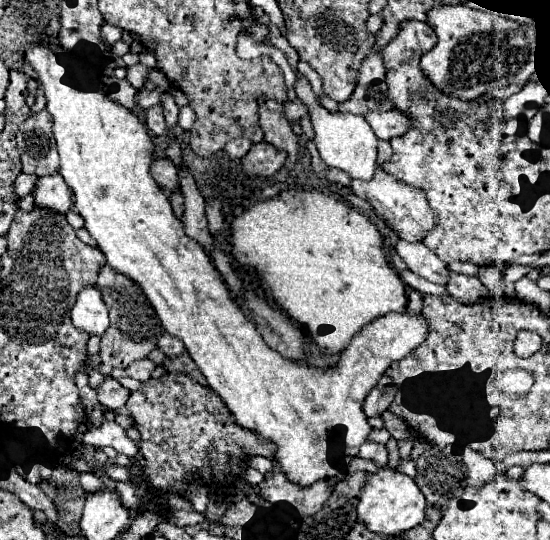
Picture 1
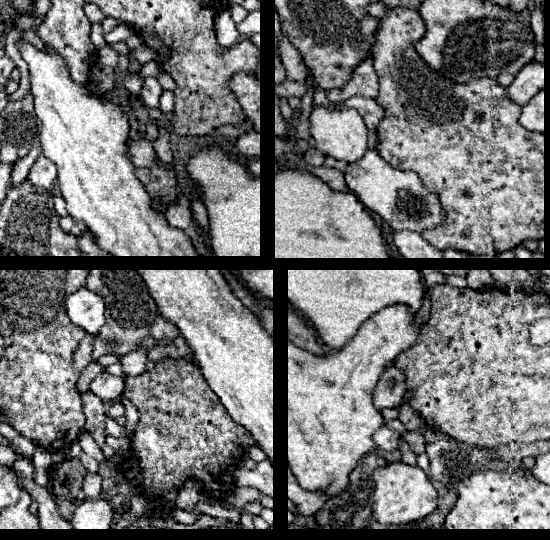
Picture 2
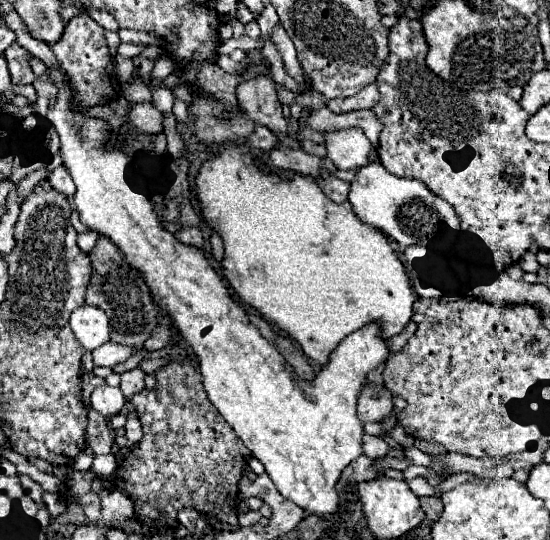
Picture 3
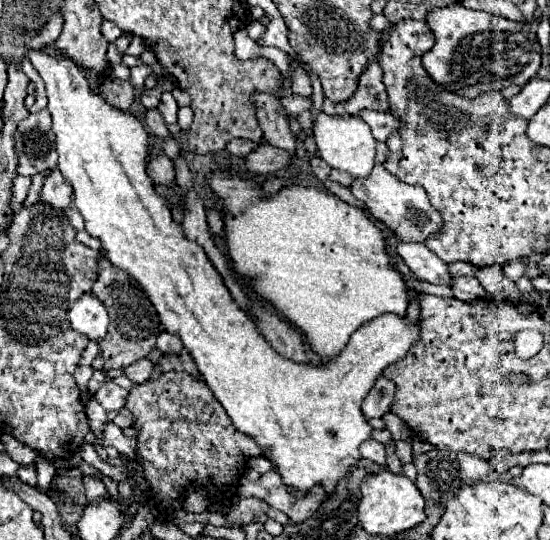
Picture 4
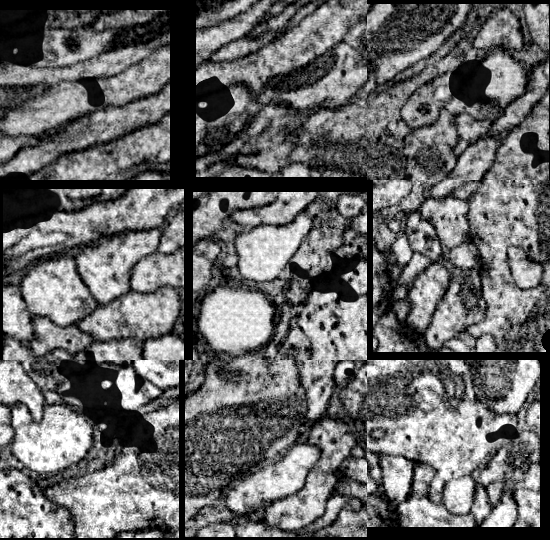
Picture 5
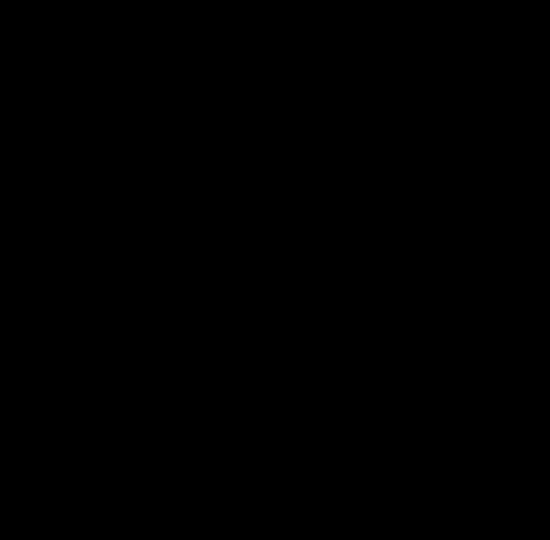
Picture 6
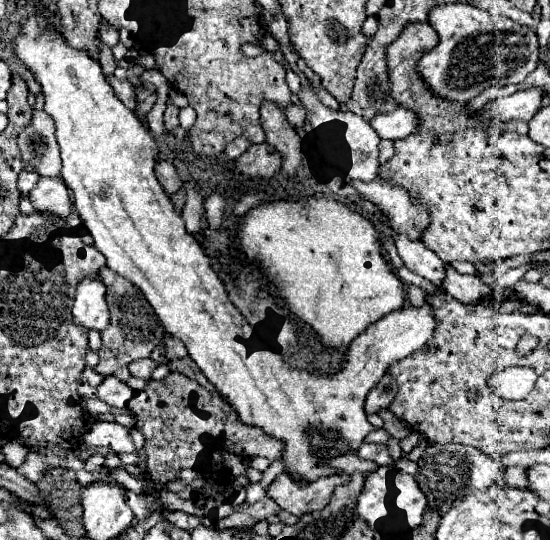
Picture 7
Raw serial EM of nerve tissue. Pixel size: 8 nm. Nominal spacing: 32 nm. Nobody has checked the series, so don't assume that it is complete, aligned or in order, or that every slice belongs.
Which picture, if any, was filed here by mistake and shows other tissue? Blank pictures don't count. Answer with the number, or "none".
5

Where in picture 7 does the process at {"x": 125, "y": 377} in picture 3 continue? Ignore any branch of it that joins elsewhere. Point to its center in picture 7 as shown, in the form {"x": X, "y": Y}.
{"x": 143, "y": 369}

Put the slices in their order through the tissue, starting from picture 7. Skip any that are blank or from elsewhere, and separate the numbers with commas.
7, 1, 4, 2, 3

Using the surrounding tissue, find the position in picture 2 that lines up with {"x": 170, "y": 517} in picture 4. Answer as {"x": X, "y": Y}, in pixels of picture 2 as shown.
{"x": 167, "y": 506}

